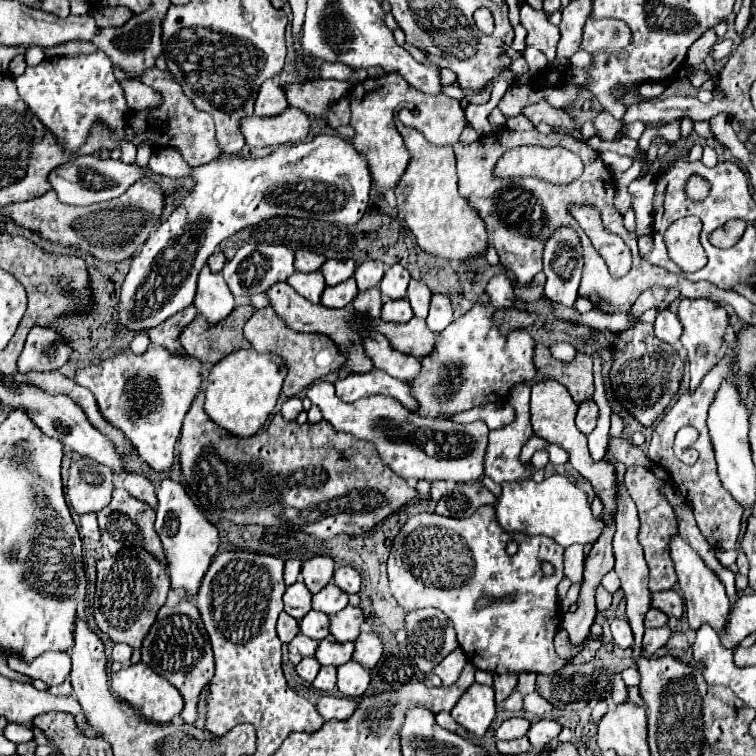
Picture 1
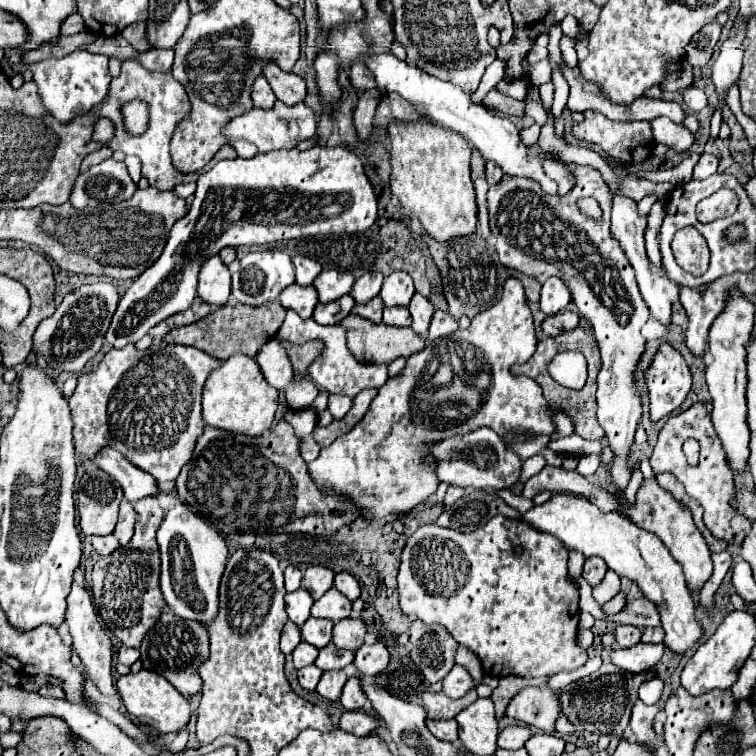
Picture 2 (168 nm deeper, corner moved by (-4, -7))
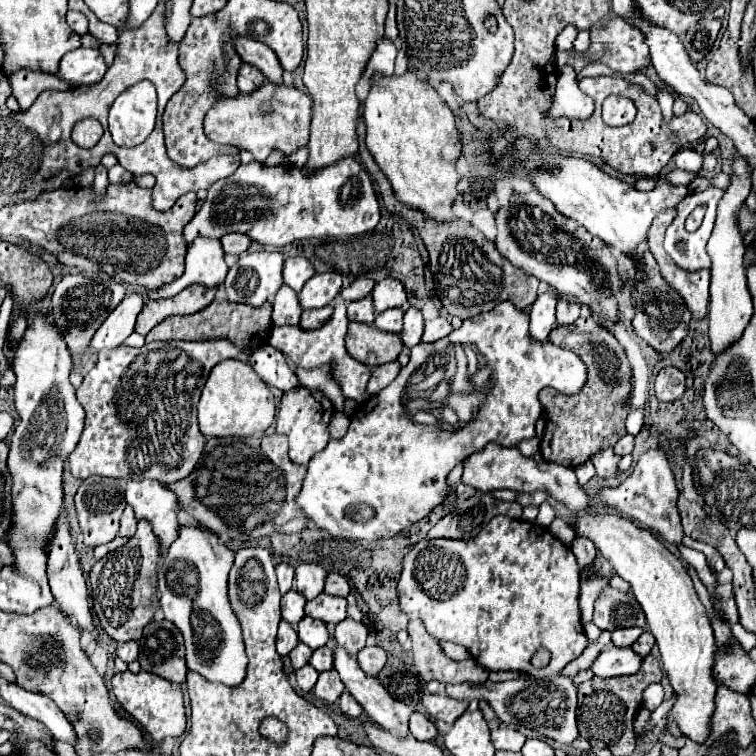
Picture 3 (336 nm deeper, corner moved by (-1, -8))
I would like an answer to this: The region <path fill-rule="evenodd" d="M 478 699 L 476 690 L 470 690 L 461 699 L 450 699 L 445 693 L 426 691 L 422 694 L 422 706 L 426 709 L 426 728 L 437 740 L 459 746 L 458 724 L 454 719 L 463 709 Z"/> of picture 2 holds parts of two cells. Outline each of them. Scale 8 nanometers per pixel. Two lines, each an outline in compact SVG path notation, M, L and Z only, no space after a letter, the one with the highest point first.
M470 690L461 699L450 699L445 693L426 691L422 694L422 706L426 709L426 718L434 720L451 720L463 709L478 699L476 690Z
M454 718L451 720L425 720L426 728L430 733L437 737L437 740L452 743L452 745L459 746L460 739L458 736L458 724Z

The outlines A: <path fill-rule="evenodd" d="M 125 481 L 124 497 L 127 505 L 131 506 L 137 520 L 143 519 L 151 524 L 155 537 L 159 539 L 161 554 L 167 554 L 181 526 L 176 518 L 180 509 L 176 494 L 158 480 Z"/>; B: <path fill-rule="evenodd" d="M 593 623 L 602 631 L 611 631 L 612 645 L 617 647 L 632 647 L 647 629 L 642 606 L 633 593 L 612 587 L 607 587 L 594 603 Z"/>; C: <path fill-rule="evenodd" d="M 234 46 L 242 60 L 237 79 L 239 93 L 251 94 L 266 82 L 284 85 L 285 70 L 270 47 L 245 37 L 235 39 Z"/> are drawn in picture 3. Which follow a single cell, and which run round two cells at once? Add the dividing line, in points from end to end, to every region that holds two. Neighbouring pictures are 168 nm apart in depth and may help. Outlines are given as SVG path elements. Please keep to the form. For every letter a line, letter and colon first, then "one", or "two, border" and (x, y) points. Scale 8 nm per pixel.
A: one
B: two, border (643, 628), (629, 626), (616, 628), (611, 631)
C: two, border (242, 63), (253, 65), (267, 81)

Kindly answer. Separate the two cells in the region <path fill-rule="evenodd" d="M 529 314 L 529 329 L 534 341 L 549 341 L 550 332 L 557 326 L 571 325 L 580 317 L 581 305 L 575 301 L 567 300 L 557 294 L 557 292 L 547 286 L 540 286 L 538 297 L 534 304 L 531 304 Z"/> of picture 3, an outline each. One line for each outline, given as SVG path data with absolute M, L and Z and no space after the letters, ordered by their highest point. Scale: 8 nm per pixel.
M540 286L538 297L534 304L531 304L529 314L529 329L534 341L549 341L550 332L557 327L556 305L558 305L559 295L547 286Z
M559 297L558 305L556 305L556 322L557 326L571 325L578 317L580 317L581 305L575 301L567 300Z

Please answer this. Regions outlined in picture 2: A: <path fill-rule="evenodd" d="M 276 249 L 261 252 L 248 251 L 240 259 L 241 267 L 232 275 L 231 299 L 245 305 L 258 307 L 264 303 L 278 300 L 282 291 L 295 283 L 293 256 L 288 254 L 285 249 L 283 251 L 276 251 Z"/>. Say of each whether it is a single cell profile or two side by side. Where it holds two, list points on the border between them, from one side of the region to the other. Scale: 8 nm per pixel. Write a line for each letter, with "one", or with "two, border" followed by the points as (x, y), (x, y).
A: one

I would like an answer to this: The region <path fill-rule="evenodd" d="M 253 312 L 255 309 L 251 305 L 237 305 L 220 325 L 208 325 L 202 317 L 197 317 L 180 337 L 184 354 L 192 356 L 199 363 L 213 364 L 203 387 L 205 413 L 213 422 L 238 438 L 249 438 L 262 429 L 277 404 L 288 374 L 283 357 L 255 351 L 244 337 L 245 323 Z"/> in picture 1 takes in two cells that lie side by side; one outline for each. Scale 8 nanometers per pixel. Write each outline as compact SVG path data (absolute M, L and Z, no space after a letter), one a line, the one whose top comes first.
M237 305L232 314L220 325L208 325L202 317L193 322L181 333L180 343L184 354L192 356L199 363L213 364L237 350L252 349L244 337L247 320L255 312L251 305Z
M237 350L217 361L205 379L204 410L221 428L238 438L254 436L272 414L287 377L286 361L278 354Z

